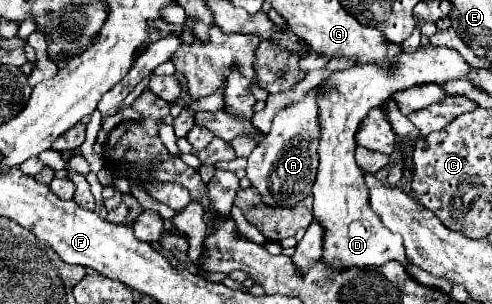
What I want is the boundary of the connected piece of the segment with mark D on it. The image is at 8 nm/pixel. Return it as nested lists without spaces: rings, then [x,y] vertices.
[[[421,46],[417,52],[409,54],[409,52],[399,52],[391,64],[381,64],[381,62],[369,62],[363,64],[359,68],[351,68],[345,72],[335,72],[331,74],[329,80],[323,82],[323,92],[317,98],[319,104],[319,122],[321,122],[321,142],[319,142],[319,170],[317,170],[317,178],[313,184],[313,218],[315,222],[319,222],[323,226],[323,256],[321,262],[325,264],[327,272],[337,272],[337,270],[345,270],[345,268],[379,268],[381,264],[389,262],[389,260],[397,260],[399,264],[403,264],[405,268],[409,266],[409,260],[405,256],[405,248],[401,244],[401,236],[389,232],[381,220],[377,220],[377,216],[373,216],[373,210],[369,208],[369,190],[365,186],[363,180],[363,170],[355,164],[355,134],[361,126],[361,122],[365,120],[367,112],[375,106],[383,106],[383,102],[387,98],[391,98],[391,94],[401,92],[405,88],[417,86],[417,84],[429,84],[429,82],[445,82],[451,78],[465,78],[469,72],[469,64],[451,48],[443,48],[443,46]]]

